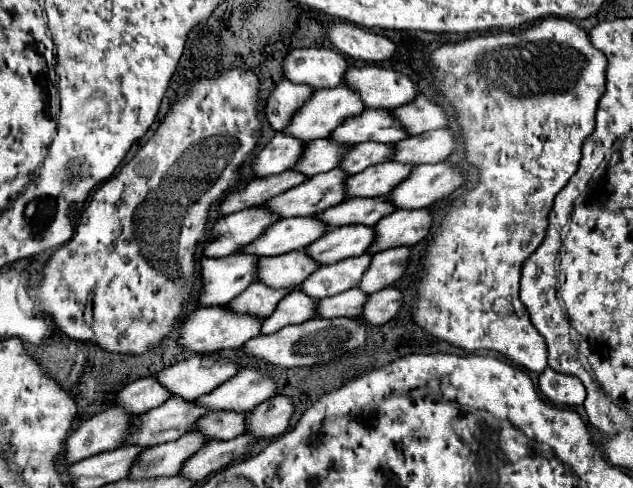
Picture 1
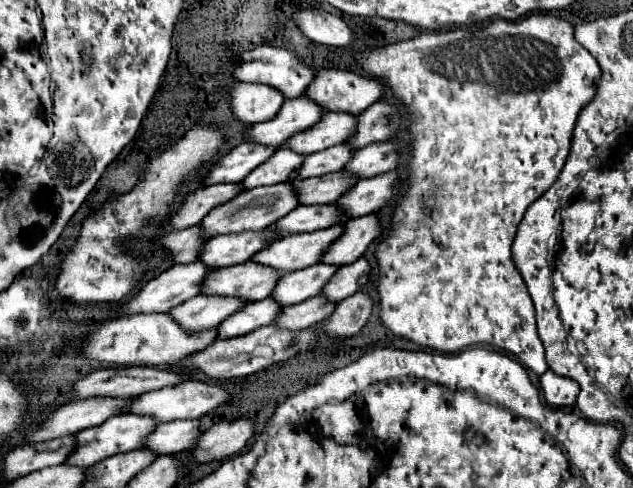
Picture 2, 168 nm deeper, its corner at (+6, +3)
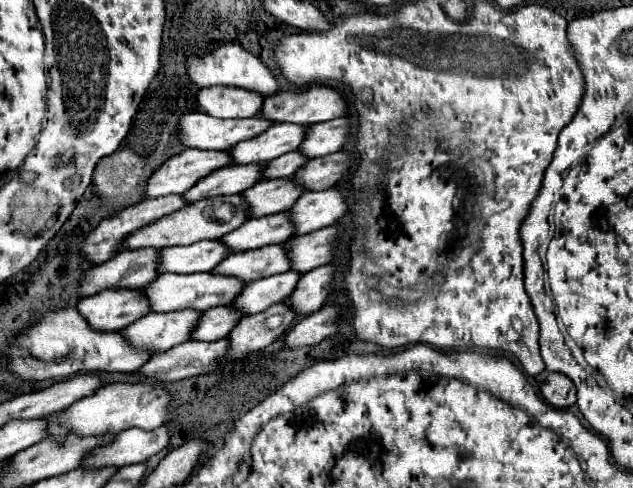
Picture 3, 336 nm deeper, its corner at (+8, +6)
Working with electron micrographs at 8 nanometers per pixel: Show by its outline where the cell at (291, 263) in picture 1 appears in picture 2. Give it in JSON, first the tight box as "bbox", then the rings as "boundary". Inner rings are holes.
{"bbox":[200,264,282,302],"boundary":[[[238,264],[230,268],[212,270],[204,282],[200,294],[204,296],[232,296],[244,302],[256,302],[270,296],[270,288],[278,282],[282,272],[262,268],[262,264]]]}

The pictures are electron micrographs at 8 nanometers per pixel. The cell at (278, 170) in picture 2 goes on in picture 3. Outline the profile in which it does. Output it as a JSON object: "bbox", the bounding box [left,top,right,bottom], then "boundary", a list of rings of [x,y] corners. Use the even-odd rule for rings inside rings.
{"bbox":[184,163,264,203],"boundary":[[[264,163],[228,165],[228,169],[218,169],[216,173],[210,173],[208,177],[200,179],[192,189],[184,193],[184,197],[194,203],[204,197],[242,193],[244,189],[250,189],[252,185],[262,181],[260,167],[264,167]]]}

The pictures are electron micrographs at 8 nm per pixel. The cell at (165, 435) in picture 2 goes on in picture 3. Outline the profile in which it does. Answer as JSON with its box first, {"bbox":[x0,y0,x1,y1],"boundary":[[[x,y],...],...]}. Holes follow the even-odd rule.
{"bbox":[82,427,170,467],"boundary":[[[158,427],[154,431],[142,431],[142,429],[126,429],[116,435],[116,441],[108,447],[102,447],[94,451],[82,467],[102,467],[102,465],[132,465],[132,463],[144,463],[152,455],[160,453],[170,445],[170,429]]]}

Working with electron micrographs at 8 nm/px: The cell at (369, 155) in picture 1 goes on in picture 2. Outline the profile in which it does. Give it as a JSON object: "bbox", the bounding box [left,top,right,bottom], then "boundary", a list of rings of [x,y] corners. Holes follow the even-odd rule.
{"bbox":[298,144,352,178],"boundary":[[[338,144],[334,148],[326,148],[322,152],[308,154],[298,170],[298,178],[312,178],[312,176],[322,176],[328,172],[340,172],[342,164],[350,160],[352,148]]]}

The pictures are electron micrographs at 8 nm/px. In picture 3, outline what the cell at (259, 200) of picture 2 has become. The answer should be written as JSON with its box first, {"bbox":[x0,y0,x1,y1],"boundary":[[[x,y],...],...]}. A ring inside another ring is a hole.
{"bbox":[124,195,248,249],"boundary":[[[220,195],[196,201],[194,205],[188,205],[180,209],[180,213],[172,213],[168,217],[162,217],[160,221],[154,221],[152,225],[136,231],[124,241],[124,249],[140,249],[140,247],[156,247],[164,249],[170,245],[192,245],[202,239],[220,239],[226,233],[238,229],[248,221],[248,203],[240,195]]]}

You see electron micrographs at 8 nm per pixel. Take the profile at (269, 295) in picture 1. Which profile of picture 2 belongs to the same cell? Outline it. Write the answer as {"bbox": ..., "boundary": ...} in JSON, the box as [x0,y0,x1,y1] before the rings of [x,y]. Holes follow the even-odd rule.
{"bbox":[168,296,242,334],"boundary":[[[194,296],[172,308],[168,314],[174,318],[176,324],[184,328],[188,334],[198,334],[210,328],[216,328],[224,316],[232,316],[238,308],[242,308],[242,300],[234,298],[220,298],[220,296]]]}

